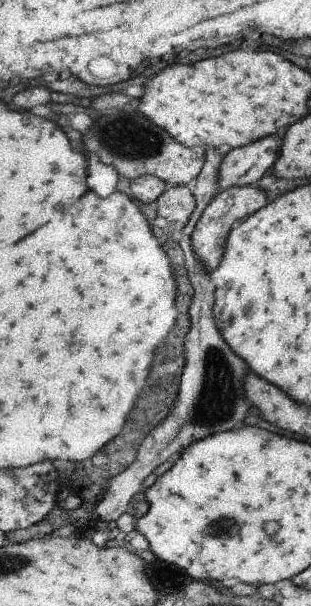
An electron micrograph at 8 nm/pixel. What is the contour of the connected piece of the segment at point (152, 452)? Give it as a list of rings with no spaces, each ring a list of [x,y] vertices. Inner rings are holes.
[[[205,149],[205,163],[201,173],[195,179],[195,189],[193,189],[193,197],[195,197],[195,209],[187,221],[187,225],[181,229],[181,233],[177,235],[179,247],[183,251],[183,255],[187,257],[187,277],[193,283],[193,303],[189,307],[189,315],[191,315],[191,329],[185,337],[185,369],[181,375],[181,385],[177,391],[177,399],[173,401],[173,407],[169,409],[167,417],[155,425],[147,437],[143,439],[139,453],[135,457],[135,461],[121,471],[117,477],[111,479],[109,489],[105,491],[105,495],[99,499],[95,511],[93,511],[93,525],[97,521],[117,521],[125,511],[127,505],[141,495],[141,483],[145,481],[145,477],[149,473],[153,473],[161,463],[165,463],[169,457],[181,457],[185,449],[189,449],[191,445],[195,445],[197,441],[203,441],[203,437],[219,433],[219,431],[229,431],[235,429],[243,417],[245,411],[249,409],[249,401],[245,397],[245,375],[247,375],[247,365],[235,357],[231,353],[231,349],[227,349],[225,341],[221,339],[217,325],[215,325],[215,317],[213,317],[213,305],[215,305],[215,287],[211,283],[211,271],[207,271],[207,267],[195,257],[195,249],[193,249],[193,229],[201,217],[201,213],[205,211],[205,207],[213,201],[213,193],[215,189],[219,189],[219,167],[225,155],[219,153],[219,149]]]

